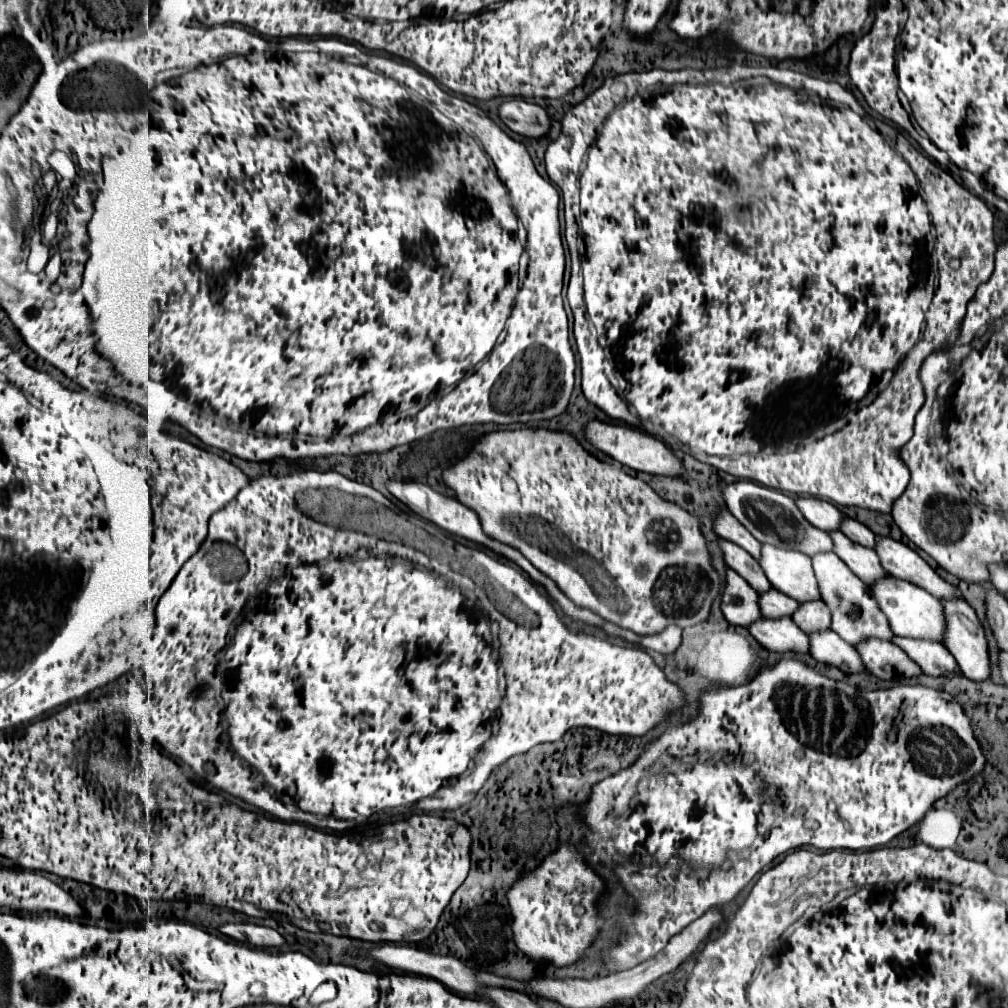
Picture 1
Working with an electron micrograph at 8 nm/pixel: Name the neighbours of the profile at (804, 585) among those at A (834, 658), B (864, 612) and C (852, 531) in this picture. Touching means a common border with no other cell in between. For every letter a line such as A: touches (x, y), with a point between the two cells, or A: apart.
A: apart
B: touches (815, 577)
C: apart

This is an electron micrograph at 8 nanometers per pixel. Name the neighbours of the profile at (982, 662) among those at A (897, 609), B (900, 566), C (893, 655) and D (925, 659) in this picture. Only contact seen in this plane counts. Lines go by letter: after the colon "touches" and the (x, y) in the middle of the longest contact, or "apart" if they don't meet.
A: touches (943, 619)
B: touches (951, 597)
C: apart
D: touches (952, 656)

